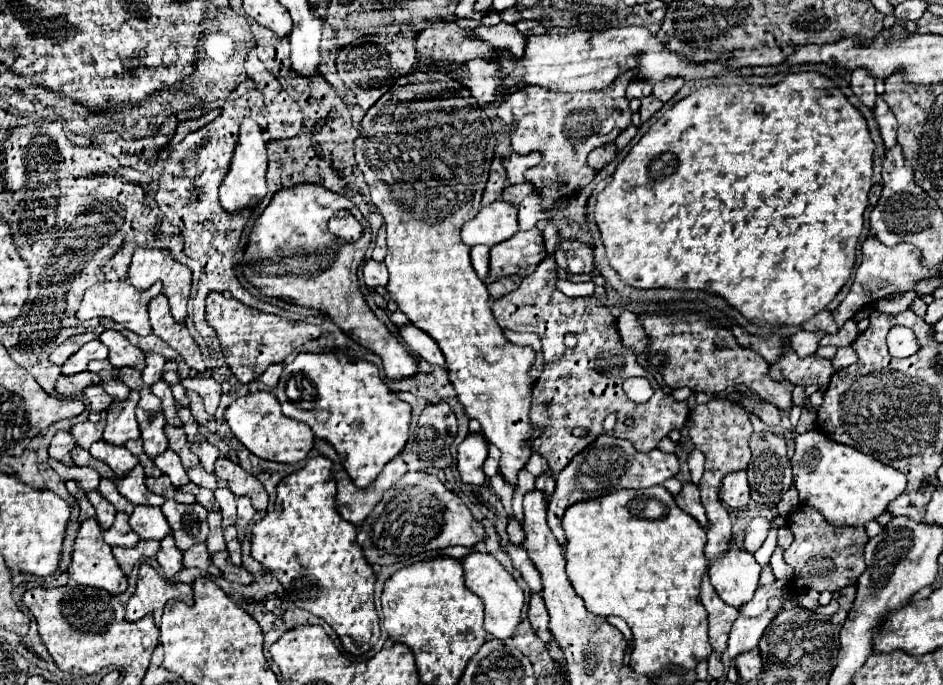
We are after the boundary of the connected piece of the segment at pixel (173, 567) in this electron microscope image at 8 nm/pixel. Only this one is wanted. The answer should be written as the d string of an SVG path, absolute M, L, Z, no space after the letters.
M165 536L161 540L161 550L157 554L157 564L159 564L161 572L165 574L165 578L173 578L183 568L181 552L175 548L173 536Z

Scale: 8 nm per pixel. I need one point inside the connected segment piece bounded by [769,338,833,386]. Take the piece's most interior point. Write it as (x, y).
(812, 370)

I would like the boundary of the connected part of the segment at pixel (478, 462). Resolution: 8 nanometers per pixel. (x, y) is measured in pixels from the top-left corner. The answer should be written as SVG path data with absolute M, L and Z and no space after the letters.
M471 432L467 438L459 444L457 452L457 470L463 482L467 484L483 484L485 474L481 470L485 458L487 458L489 442L481 432Z

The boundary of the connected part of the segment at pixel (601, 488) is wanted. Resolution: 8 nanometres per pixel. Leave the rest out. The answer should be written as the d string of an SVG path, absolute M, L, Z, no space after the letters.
M601 434L595 442L591 442L583 452L579 452L561 472L557 478L557 488L553 496L549 498L547 506L547 522L553 534L557 536L559 544L565 544L565 532L561 528L561 518L567 506L579 500L589 500L597 496L605 496L609 492L621 490L621 488L651 488L657 484L663 484L667 478L675 476L679 472L679 462L675 454L667 454L661 450L651 452L639 452L629 440Z

